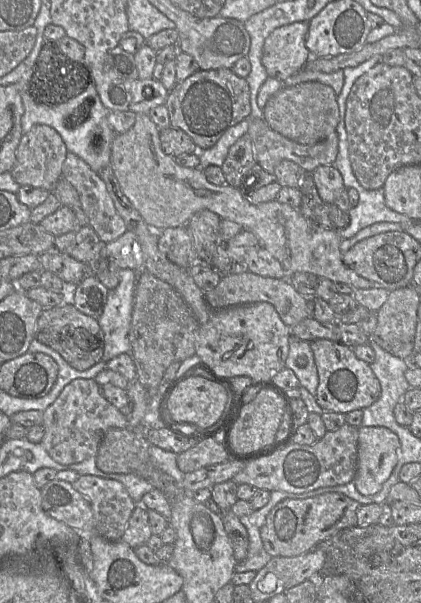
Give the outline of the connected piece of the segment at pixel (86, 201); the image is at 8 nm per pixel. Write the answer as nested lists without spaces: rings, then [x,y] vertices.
[[[70,152],[66,154],[62,178],[78,192],[81,207],[87,217],[87,225],[94,229],[103,243],[114,241],[127,231],[125,221],[117,212],[104,181],[81,158]]]

